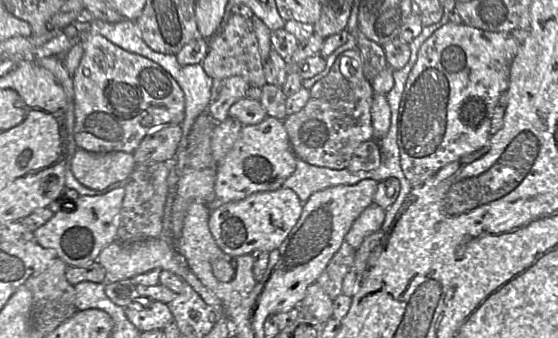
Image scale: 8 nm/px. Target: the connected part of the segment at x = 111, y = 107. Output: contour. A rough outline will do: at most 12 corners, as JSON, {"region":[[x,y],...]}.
{"region":[[81,34],[77,148],[133,153],[180,125],[185,97],[159,64]]}

